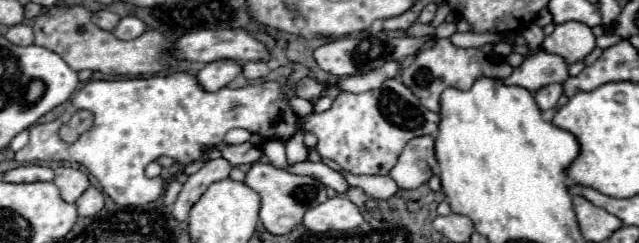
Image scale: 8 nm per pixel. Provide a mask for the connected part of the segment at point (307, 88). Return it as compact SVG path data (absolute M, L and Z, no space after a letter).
M306 77L306 79L298 81L298 85L296 85L296 95L298 95L298 97L304 97L304 99L310 99L310 101L316 101L316 99L320 97L320 93L322 93L324 87L326 87L324 83Z

